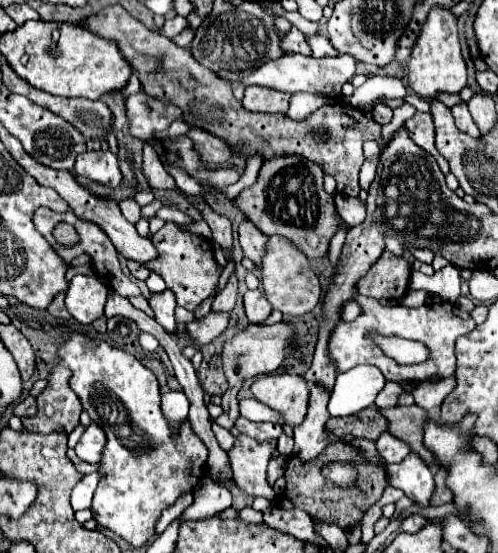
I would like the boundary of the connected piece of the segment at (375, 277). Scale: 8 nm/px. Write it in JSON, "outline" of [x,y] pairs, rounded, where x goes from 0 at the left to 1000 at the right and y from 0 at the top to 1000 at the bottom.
{"outline":[[[771,456],[759,474],[719,506],[719,528],[755,542],[799,542],[819,528],[823,477],[815,467],[799,467],[787,456]]]}

